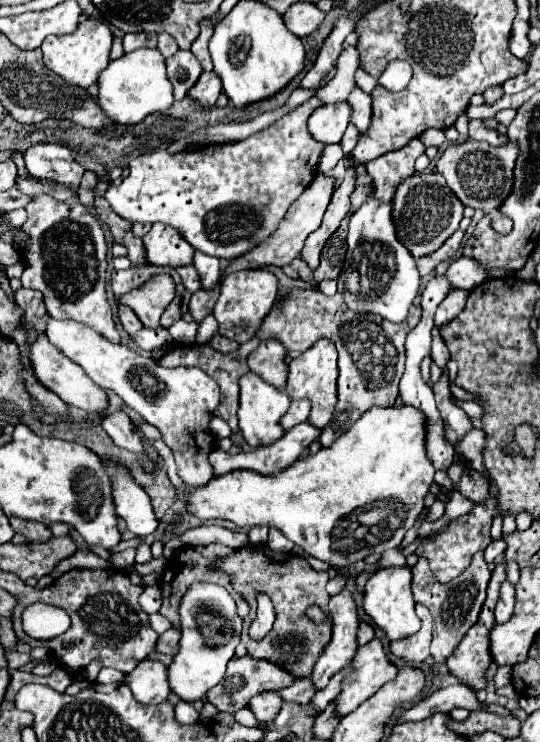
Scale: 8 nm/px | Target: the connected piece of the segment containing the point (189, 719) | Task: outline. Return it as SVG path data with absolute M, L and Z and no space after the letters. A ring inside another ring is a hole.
M178 703L176 705L176 721L182 725L194 725L198 721L198 711L190 703Z

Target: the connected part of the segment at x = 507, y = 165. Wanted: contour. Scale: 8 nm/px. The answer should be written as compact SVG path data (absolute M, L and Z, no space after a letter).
M466 139L464 143L454 143L446 147L436 163L436 169L446 177L448 187L464 205L472 209L482 209L486 215L494 215L494 229L506 233L510 231L510 219L498 215L498 203L502 203L502 199L506 199L506 195L510 193L516 155L518 147L514 147L514 143L490 147L486 141Z

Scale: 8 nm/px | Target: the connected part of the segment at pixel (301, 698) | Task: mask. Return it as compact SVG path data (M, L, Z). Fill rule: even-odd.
M308 677L296 679L290 687L280 691L282 699L290 699L290 703L310 703L316 693L318 693L318 689L314 687L312 679L308 679Z

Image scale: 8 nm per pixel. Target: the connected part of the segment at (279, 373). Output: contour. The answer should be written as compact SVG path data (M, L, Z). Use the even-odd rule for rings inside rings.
M262 341L256 351L248 357L248 367L254 371L258 377L262 377L266 383L270 383L276 389L286 389L286 379L288 379L288 365L284 363L286 349L274 341Z

